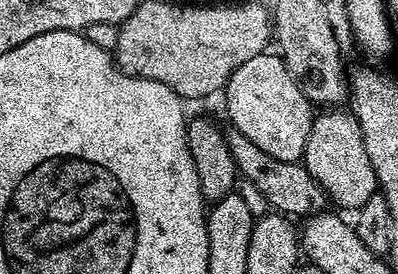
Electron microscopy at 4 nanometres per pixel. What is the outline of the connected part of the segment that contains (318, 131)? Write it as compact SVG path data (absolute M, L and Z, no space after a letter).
M326 108L315 117L308 132L304 155L306 171L322 186L327 199L343 211L357 212L367 200L379 193L378 177L364 148L362 129L353 113L346 108Z

